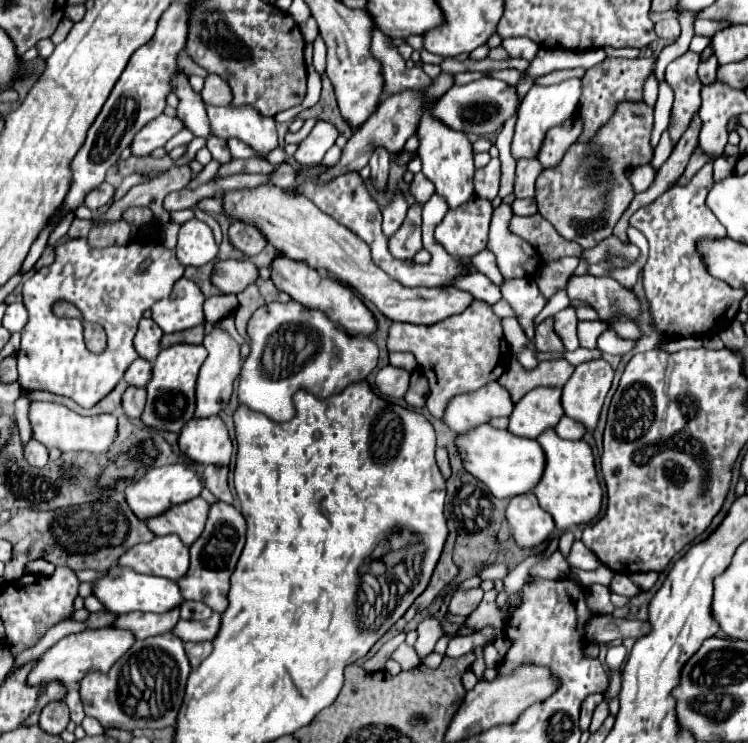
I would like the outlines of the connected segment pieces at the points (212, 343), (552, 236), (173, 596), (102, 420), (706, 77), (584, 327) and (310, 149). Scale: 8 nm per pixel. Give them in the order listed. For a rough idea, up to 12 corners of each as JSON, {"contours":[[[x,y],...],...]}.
{"contours":[[[212,328],[196,380],[196,420],[228,406],[240,346]],[[540,214],[514,216],[512,230],[544,262],[582,256]],[[112,568],[94,596],[114,614],[184,604],[176,582]],[[32,402],[34,438],[62,452],[104,454],[114,414],[80,416]],[[714,56],[700,64],[698,76],[704,86],[716,82]],[[600,320],[578,322],[582,348],[596,348],[608,326]],[[320,120],[300,142],[294,160],[322,162],[338,138],[338,128]]]}

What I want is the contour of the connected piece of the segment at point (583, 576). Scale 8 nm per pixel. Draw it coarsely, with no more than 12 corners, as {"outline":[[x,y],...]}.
{"outline":[[604,565],[585,573],[570,568],[587,587],[593,584],[609,586],[614,572]]}

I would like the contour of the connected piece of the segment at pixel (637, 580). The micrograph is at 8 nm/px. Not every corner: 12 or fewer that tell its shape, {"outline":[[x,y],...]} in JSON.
{"outline":[[656,572],[632,574],[630,580],[648,592],[656,584]]}

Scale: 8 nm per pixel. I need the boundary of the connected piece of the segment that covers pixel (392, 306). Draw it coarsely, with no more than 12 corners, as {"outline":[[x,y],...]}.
{"outline":[[224,192],[226,218],[290,260],[326,268],[386,318],[436,324],[466,310],[454,286],[408,288],[302,194]]}

